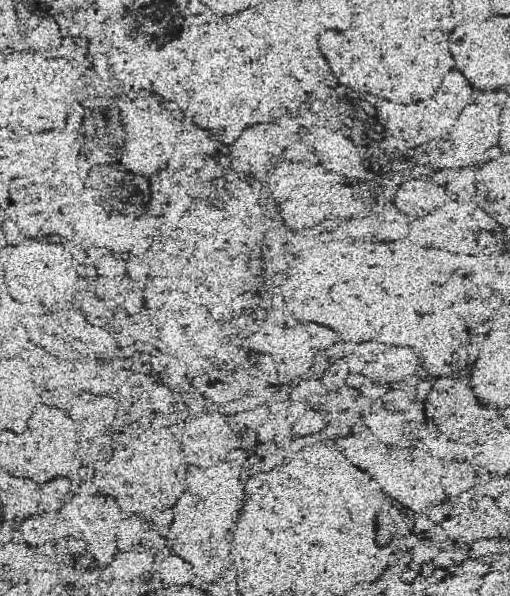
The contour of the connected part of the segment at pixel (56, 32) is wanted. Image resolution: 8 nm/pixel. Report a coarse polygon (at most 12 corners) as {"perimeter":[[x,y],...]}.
{"perimeter":[[41,17],[29,35],[33,49],[59,49],[63,31],[53,17]]}

